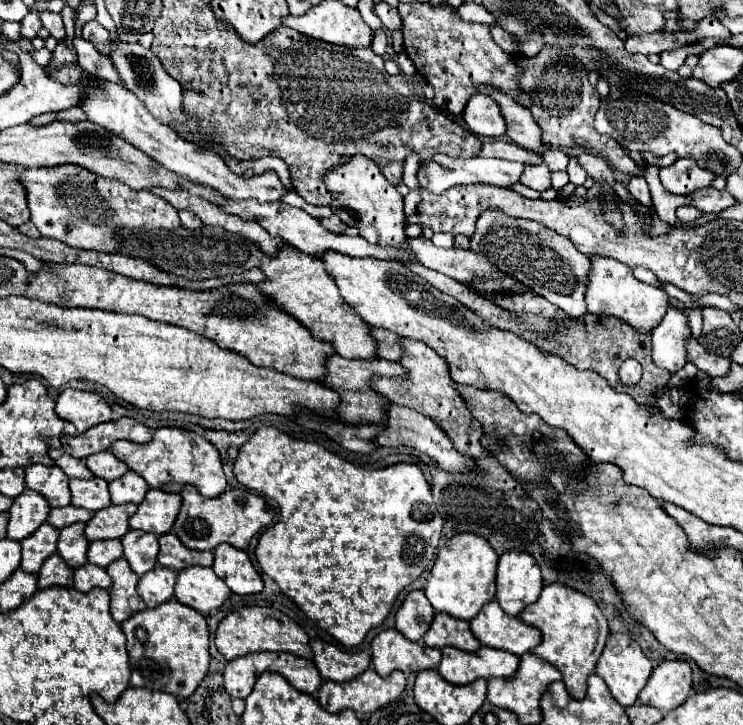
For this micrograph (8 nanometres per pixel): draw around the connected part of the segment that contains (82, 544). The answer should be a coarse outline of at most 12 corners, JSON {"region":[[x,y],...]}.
{"region":[[84,524],[60,530],[58,554],[70,568],[86,564]]}

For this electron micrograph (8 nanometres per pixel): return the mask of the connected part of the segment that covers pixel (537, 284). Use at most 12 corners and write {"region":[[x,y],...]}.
{"region":[[488,210],[470,250],[572,318],[590,258],[538,222]]}

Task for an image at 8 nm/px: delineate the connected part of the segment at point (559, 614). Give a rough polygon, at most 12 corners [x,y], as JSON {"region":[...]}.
{"region":[[544,586],[520,618],[542,632],[532,654],[556,666],[570,696],[610,636],[594,600]]}

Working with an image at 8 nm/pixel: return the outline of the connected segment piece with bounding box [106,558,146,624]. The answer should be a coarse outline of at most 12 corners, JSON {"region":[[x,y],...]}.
{"region":[[124,558],[108,568],[110,612],[122,624],[146,604],[132,604],[138,576]]}

